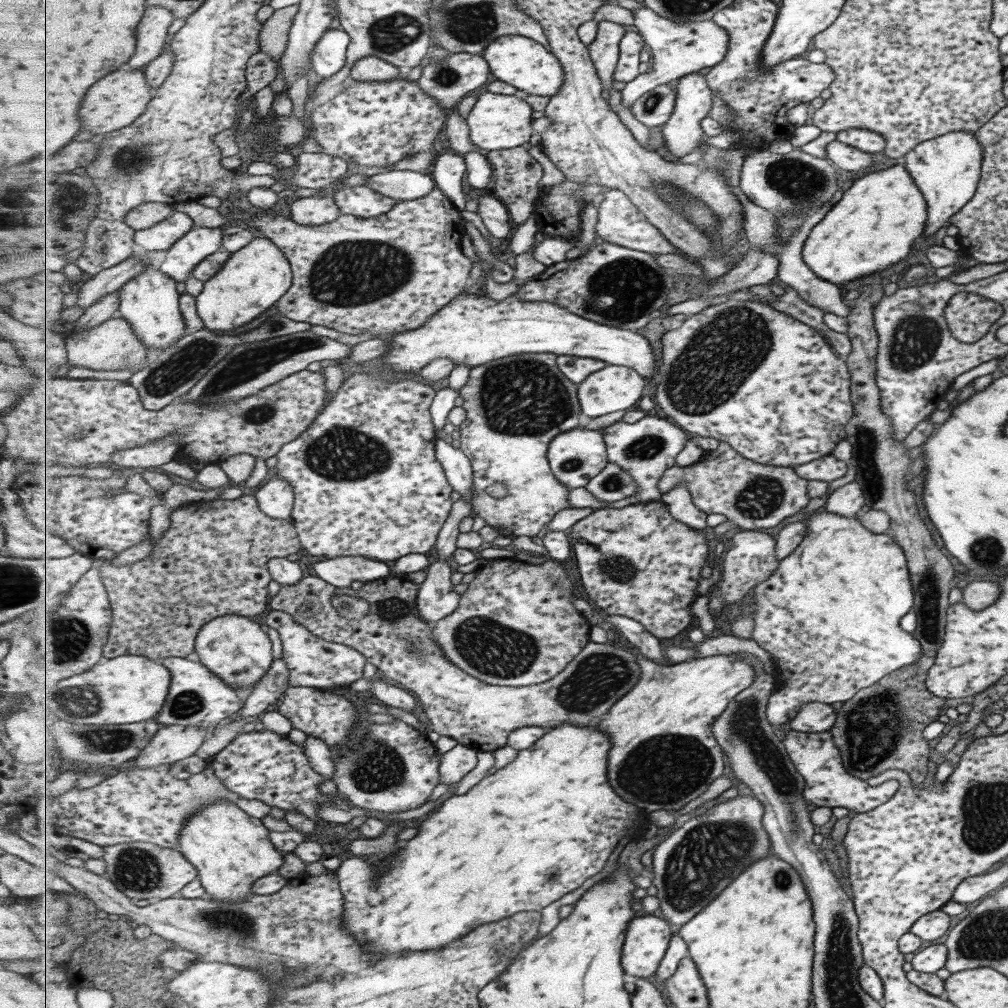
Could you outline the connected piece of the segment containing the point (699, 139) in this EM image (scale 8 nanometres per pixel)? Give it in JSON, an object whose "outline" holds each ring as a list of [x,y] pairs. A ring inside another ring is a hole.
{"outline":[[[699,72],[683,76],[675,89],[677,93],[675,110],[673,110],[672,118],[662,128],[662,134],[668,151],[680,159],[699,149],[700,144],[707,138],[702,122],[713,108],[713,90],[706,81],[706,77]]]}

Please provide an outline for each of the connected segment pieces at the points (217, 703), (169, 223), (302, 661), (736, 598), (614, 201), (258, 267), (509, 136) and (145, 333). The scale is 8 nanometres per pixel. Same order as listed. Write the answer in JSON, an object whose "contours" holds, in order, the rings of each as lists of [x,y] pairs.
{"contours":[[[[179,656],[162,659],[161,663],[169,668],[173,677],[166,706],[159,712],[159,718],[155,718],[163,725],[215,727],[242,710],[245,703],[235,694],[231,686],[215,677],[207,665]]],[[[181,211],[173,213],[163,222],[147,228],[147,230],[135,230],[135,243],[139,250],[155,252],[166,250],[166,252],[185,234],[189,234],[195,227],[195,222],[189,214]]],[[[271,611],[266,617],[266,623],[268,627],[279,632],[283,647],[282,656],[291,670],[290,687],[333,690],[350,687],[353,682],[363,679],[363,670],[369,660],[357,649],[319,638],[303,623],[298,623],[291,613]]],[[[741,531],[735,534],[730,541],[723,563],[723,574],[711,589],[708,600],[709,613],[715,617],[723,613],[728,604],[739,602],[743,596],[761,583],[764,583],[779,568],[781,558],[777,558],[777,537],[760,531]]],[[[611,189],[598,208],[597,236],[602,240],[652,255],[675,254],[677,247],[647,218],[625,192]]],[[[258,235],[249,246],[232,253],[227,261],[225,267],[213,279],[203,282],[202,290],[195,296],[199,318],[203,320],[207,329],[215,332],[239,330],[239,326],[245,326],[255,318],[259,318],[261,314],[265,314],[290,290],[294,279],[290,259],[274,241],[266,236]]],[[[487,91],[467,116],[471,141],[482,152],[505,151],[529,143],[533,132],[533,106],[521,94],[504,95]]],[[[155,266],[148,267],[146,272],[125,283],[121,291],[119,315],[131,322],[135,334],[147,348],[157,348],[158,353],[175,346],[185,335],[187,323],[182,313],[181,296],[177,288],[177,280],[166,276]]]]}

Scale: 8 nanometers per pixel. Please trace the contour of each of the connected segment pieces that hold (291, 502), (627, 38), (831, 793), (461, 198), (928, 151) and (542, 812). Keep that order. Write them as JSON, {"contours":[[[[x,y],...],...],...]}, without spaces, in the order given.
{"contours":[[[[277,473],[255,494],[258,497],[259,506],[267,516],[279,518],[279,520],[292,521],[292,512],[295,506],[295,488],[279,476]]],[[[626,32],[620,42],[620,59],[616,66],[614,80],[631,82],[639,76],[641,50],[648,49],[646,40],[639,32]]],[[[788,728],[784,744],[794,761],[797,770],[803,775],[806,786],[803,788],[803,799],[817,807],[847,808],[855,813],[867,812],[883,804],[899,788],[897,780],[888,780],[877,786],[871,786],[866,780],[848,773],[842,764],[841,754],[833,742],[831,732],[799,732]]],[[[442,151],[433,165],[435,169],[431,176],[437,182],[438,188],[454,202],[459,211],[465,211],[468,202],[463,194],[463,180],[468,167],[464,156]]],[[[949,132],[917,144],[901,159],[901,166],[909,173],[927,206],[927,219],[919,240],[935,234],[949,222],[963,205],[973,197],[980,177],[982,151],[971,132]]],[[[569,722],[561,724],[559,728],[550,729],[546,736],[543,736],[530,750],[521,751],[509,766],[497,769],[495,773],[483,778],[477,786],[466,793],[455,794],[444,801],[437,809],[439,812],[429,816],[429,820],[423,821],[421,828],[419,828],[419,834],[413,840],[409,840],[405,848],[399,850],[399,856],[395,856],[395,860],[381,863],[381,866],[389,866],[381,876],[377,873],[377,863],[367,858],[353,856],[343,861],[336,869],[341,890],[346,897],[343,928],[347,928],[347,932],[351,932],[351,936],[355,936],[355,940],[362,943],[363,950],[371,952],[371,954],[389,956],[389,954],[399,952],[437,950],[437,948],[443,948],[445,944],[454,943],[455,940],[471,934],[471,930],[479,928],[481,924],[497,922],[497,920],[509,918],[518,912],[543,910],[549,904],[553,904],[555,900],[561,900],[563,896],[575,892],[577,888],[581,888],[585,884],[585,880],[593,878],[595,874],[599,874],[603,870],[603,866],[607,864],[607,858],[611,858],[611,854],[615,852],[618,844],[622,844],[626,838],[631,838],[634,841],[644,836],[645,829],[647,829],[645,826],[649,825],[646,812],[638,805],[623,800],[623,797],[611,788],[611,784],[607,780],[610,778],[610,751],[611,742],[603,732],[599,732],[595,728],[579,728],[577,724],[569,724]]]]}

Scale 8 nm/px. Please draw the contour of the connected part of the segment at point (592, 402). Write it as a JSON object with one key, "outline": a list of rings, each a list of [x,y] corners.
{"outline":[[[608,364],[603,370],[594,372],[579,384],[578,393],[582,404],[582,413],[587,417],[597,418],[611,414],[611,412],[631,408],[643,398],[645,386],[647,386],[645,377],[634,368]]]}

